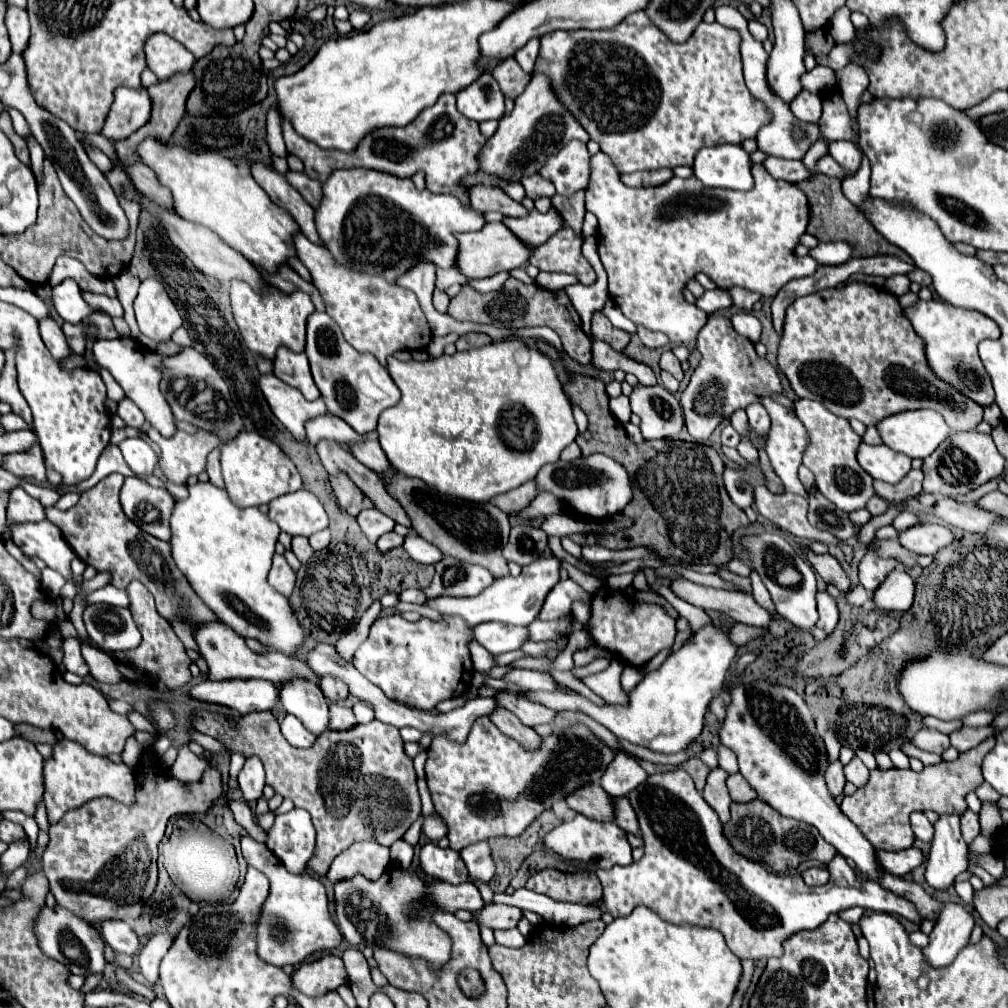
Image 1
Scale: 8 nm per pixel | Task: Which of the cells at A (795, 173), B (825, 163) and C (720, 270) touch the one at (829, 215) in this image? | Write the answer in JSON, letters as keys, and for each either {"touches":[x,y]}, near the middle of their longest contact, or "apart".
{"A":{"touches":[804,180]},"B":{"touches":[830,175]},"C":{"touches":[804,195]}}

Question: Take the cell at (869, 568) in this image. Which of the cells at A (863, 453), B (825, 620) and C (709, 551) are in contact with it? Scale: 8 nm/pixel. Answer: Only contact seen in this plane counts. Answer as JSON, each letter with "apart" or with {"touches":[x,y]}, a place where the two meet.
{"A":"apart","B":"apart","C":"apart"}

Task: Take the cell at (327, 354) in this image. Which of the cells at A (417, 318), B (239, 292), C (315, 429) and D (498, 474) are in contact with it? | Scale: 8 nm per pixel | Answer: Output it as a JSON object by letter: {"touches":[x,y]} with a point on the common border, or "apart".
{"A":{"touches":[350,342]},"B":{"touches":[305,329]},"C":{"touches":[350,425]},"D":{"touches":[398,400]}}

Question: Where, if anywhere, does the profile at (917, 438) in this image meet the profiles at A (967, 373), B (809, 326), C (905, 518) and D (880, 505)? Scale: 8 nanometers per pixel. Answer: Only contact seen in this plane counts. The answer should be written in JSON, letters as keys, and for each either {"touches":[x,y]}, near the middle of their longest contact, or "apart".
{"A":"apart","B":{"touches":[917,409]},"C":"apart","D":"apart"}

